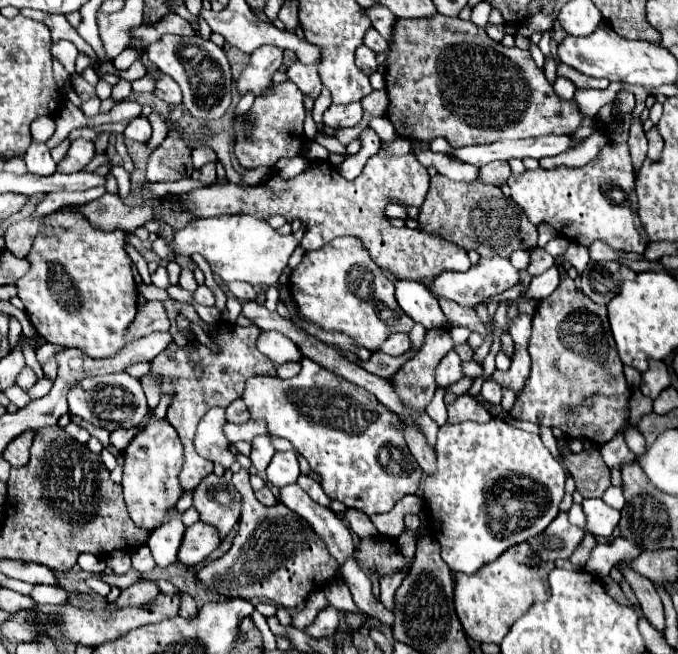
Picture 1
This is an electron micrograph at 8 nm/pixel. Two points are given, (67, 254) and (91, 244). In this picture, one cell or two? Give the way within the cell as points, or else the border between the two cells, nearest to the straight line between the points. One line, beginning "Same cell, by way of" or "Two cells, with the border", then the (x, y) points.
Same cell, by way of (75, 237)

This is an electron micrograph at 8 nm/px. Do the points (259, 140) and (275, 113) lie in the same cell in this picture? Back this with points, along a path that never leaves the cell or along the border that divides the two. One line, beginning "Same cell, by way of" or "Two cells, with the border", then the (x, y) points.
Same cell, by way of (261, 124)

